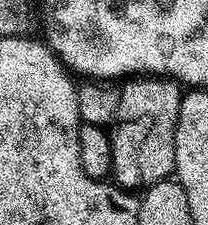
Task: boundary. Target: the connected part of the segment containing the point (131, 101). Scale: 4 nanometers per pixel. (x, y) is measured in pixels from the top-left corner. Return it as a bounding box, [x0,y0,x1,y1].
[118,78,182,185]

